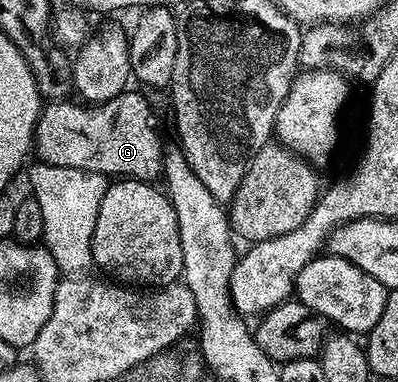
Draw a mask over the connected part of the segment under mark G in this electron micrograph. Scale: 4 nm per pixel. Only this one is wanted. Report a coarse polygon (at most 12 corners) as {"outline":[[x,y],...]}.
{"outline":[[51,99],[34,156],[53,167],[155,183],[155,109]]}

